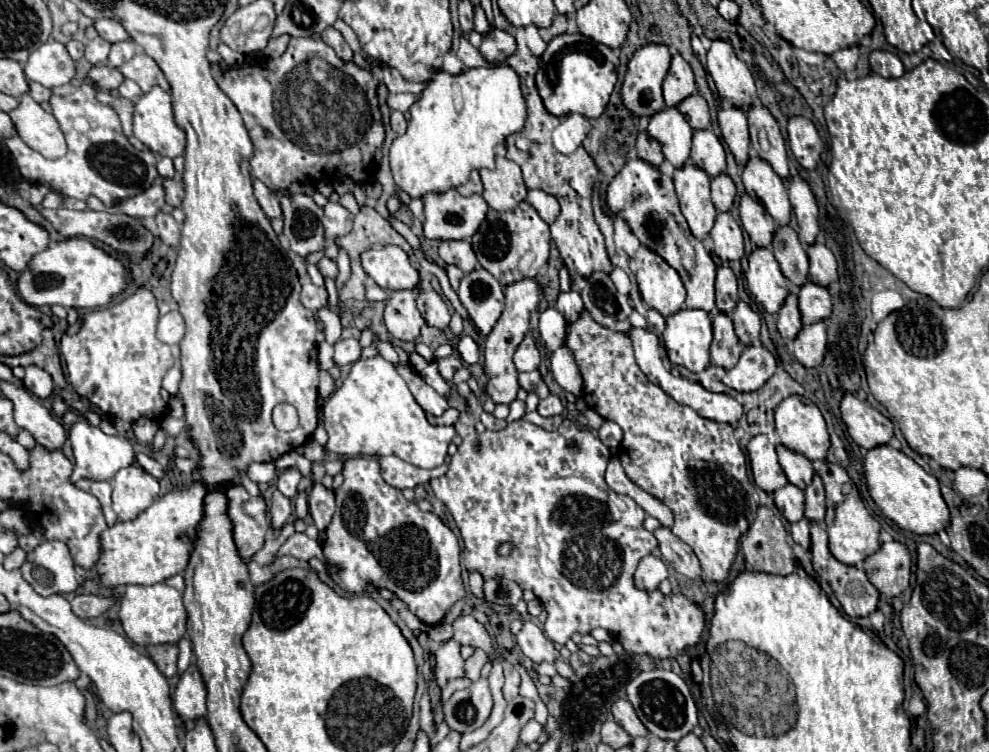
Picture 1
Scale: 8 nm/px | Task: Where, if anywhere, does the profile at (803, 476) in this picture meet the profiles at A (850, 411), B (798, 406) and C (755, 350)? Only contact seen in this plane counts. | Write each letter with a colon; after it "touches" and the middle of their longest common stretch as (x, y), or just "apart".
A: apart
B: touches (795, 451)
C: apart

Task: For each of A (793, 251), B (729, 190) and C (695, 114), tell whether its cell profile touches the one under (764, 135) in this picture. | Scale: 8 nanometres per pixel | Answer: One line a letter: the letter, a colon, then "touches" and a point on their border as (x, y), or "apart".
A: apart
B: apart
C: apart

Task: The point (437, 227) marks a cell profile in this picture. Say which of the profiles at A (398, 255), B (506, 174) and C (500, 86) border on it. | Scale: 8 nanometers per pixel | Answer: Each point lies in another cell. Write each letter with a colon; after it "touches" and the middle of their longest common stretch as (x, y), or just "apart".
A: apart
B: touches (485, 200)
C: touches (438, 192)

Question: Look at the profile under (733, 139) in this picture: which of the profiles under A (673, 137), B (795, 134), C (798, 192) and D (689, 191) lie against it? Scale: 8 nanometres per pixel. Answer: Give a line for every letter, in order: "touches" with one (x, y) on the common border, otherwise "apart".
A: apart
B: apart
C: apart
D: apart

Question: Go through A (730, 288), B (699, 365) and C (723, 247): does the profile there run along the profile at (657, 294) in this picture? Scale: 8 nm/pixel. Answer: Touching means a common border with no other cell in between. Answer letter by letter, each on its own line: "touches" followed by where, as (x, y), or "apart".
A: apart
B: touches (675, 312)
C: apart

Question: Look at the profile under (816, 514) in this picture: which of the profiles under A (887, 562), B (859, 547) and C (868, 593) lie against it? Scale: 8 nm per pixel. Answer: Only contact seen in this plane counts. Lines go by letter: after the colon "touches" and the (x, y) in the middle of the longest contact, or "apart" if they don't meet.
A: apart
B: touches (824, 493)
C: touches (816, 520)

